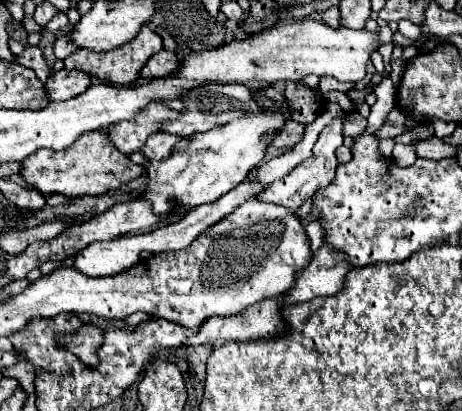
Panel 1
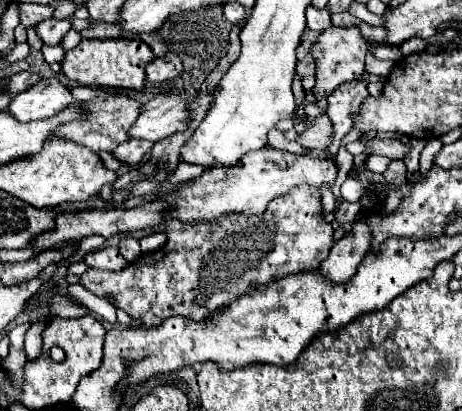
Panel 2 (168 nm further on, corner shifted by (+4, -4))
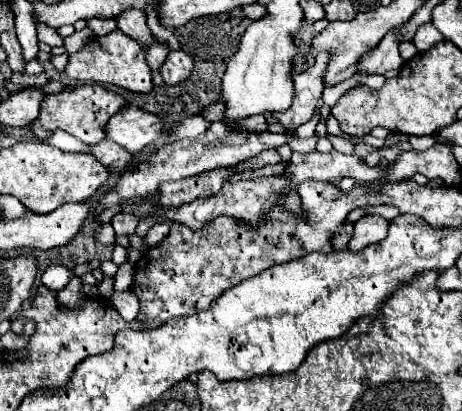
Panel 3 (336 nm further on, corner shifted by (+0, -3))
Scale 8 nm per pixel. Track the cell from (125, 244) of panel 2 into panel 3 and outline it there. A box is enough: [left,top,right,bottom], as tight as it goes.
[112,213,138,235]

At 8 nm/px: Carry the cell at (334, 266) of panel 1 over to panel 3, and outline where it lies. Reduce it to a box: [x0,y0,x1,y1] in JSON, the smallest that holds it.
[348,215,388,253]

